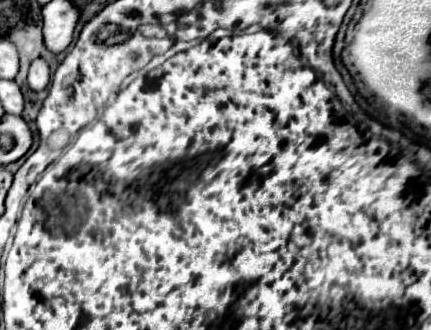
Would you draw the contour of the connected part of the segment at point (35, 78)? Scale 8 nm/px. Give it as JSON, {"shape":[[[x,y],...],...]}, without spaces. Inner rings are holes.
{"shape":[[[36,58],[30,66],[30,72],[28,72],[28,84],[34,92],[42,92],[50,82],[50,68],[48,68],[48,62],[42,60],[42,58]]]}

